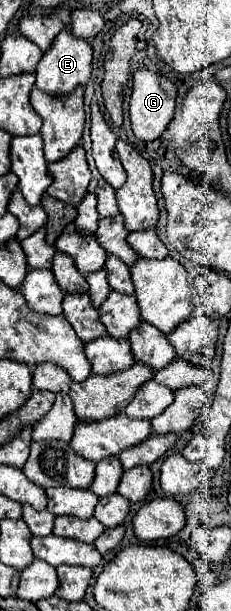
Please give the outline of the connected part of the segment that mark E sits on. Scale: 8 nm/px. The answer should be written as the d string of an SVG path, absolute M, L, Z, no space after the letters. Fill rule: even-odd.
M60 31L50 49L42 55L36 67L36 87L50 95L68 95L74 87L86 85L92 73L92 47L86 39L74 37L70 31Z

